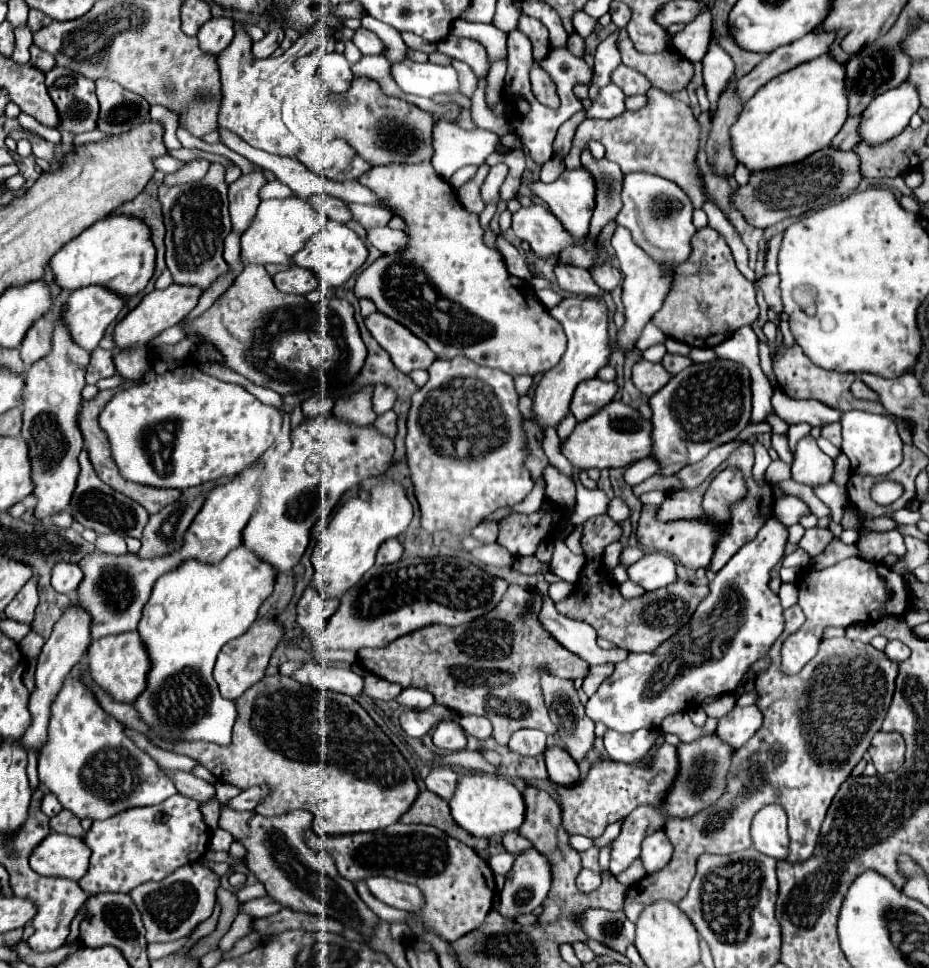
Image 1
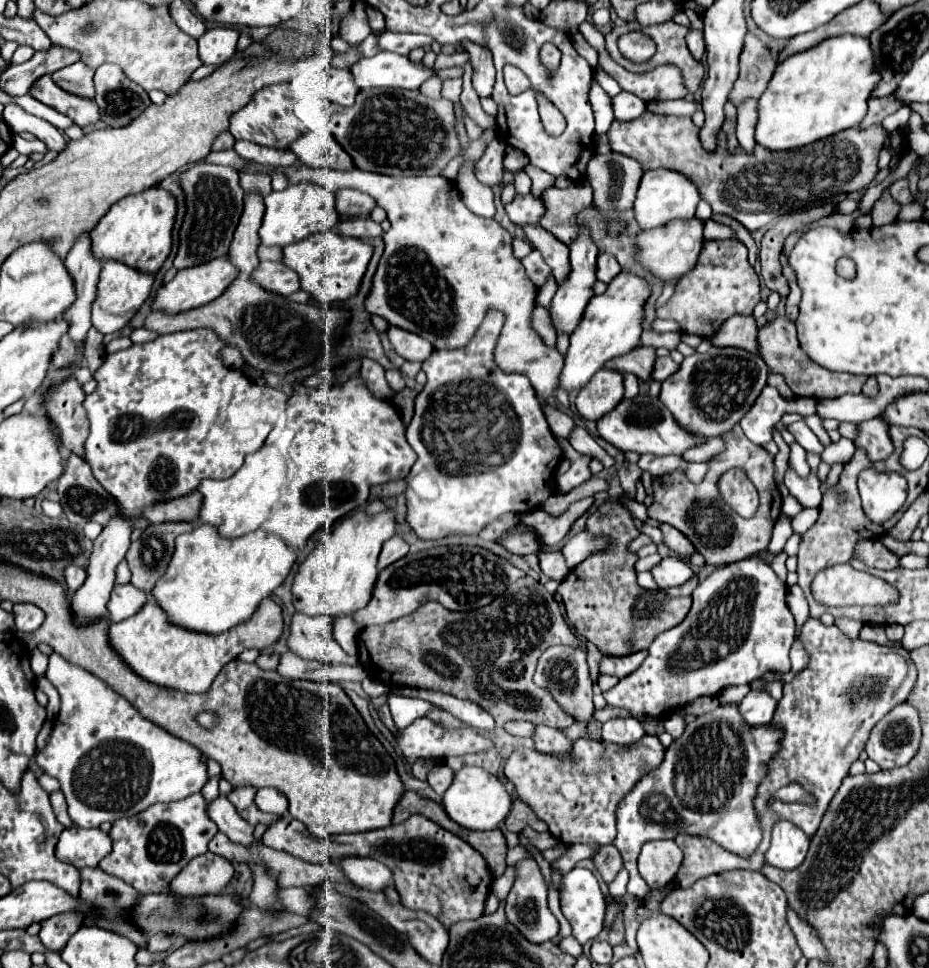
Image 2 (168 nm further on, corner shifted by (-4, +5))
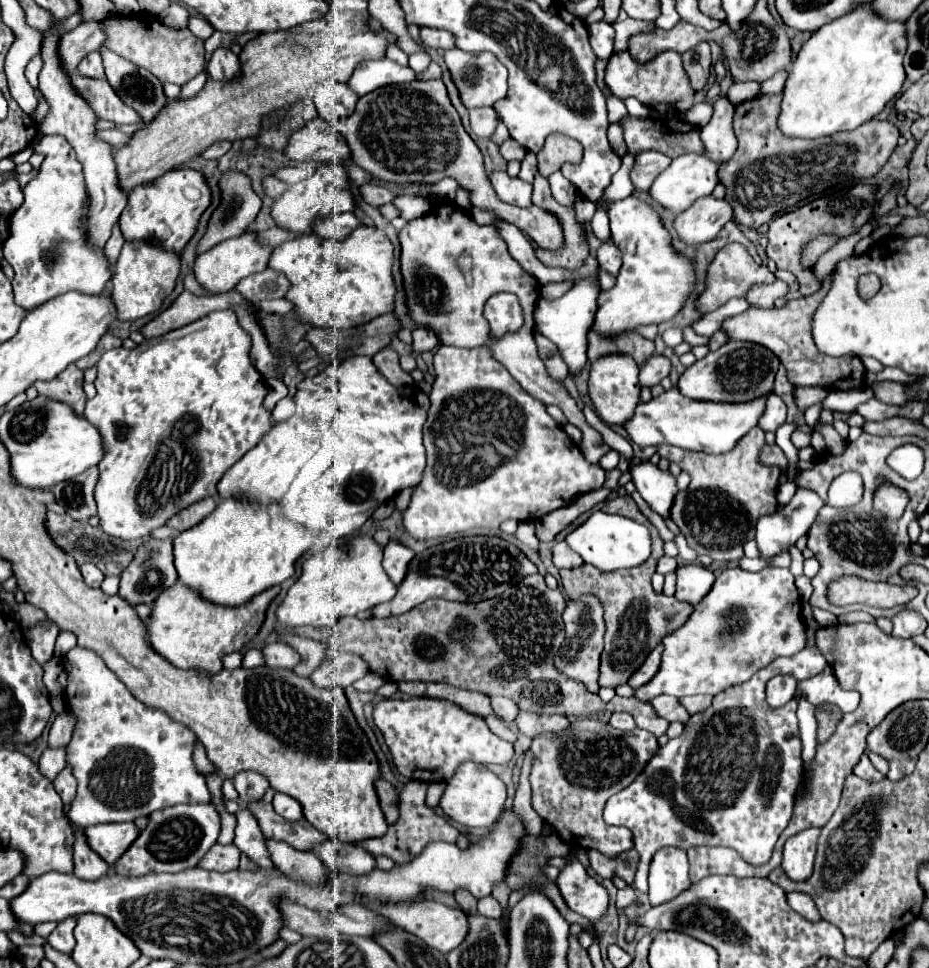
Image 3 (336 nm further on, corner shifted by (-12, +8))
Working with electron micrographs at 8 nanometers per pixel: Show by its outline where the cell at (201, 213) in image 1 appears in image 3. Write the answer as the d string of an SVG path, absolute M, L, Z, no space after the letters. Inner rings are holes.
M241 172L223 174L223 178L221 178L221 194L223 194L221 206L213 212L213 216L209 220L209 226L207 226L207 232L201 238L197 252L207 252L215 244L219 244L219 242L223 242L227 238L235 238L235 236L243 234L247 230L247 226L255 220L257 212L261 210L261 198L253 192L251 180L245 174L241 174Z

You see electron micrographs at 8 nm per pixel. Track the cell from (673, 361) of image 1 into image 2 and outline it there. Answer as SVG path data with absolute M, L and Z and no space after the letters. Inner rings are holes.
M657 357L655 369L653 369L653 379L655 379L655 381L665 381L665 379L671 377L677 369L679 369L679 365L677 365L671 357Z

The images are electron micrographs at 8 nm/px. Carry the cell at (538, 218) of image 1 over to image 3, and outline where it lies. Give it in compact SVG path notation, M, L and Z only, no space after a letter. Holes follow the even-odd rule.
M493 170L489 174L491 186L497 192L497 196L513 206L529 206L531 204L531 190L533 186L519 180L519 178L511 178L507 172L501 170Z

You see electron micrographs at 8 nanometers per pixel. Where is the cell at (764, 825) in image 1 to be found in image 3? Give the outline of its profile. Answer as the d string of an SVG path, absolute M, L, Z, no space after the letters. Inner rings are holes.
M809 828L809 830L803 830L803 832L795 834L797 836L797 844L795 844L795 836L791 836L785 842L781 868L785 870L785 874L791 880L805 882L813 874L813 860L815 860L819 832L821 830L817 830L817 828Z

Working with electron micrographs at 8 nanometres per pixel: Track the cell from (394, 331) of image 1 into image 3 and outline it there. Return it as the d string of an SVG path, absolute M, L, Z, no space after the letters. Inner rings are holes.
M415 328L413 330L413 348L417 352L433 350L437 344L439 344L439 340L431 328Z

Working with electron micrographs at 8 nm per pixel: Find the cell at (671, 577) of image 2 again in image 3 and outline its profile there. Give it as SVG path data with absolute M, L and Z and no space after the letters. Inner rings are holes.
M699 566L677 568L675 598L695 606L697 602L701 602L701 598L705 598L705 594L711 590L713 582L715 582L715 576L707 568L699 568Z

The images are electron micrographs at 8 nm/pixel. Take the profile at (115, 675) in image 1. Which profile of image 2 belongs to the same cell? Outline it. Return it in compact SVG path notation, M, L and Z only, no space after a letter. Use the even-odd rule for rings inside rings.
M271 597L261 601L251 621L237 625L231 631L225 631L223 635L215 635L215 637L203 633L191 633L167 623L167 617L161 611L161 607L149 599L139 613L109 627L109 645L115 649L115 653L119 653L119 657L123 657L129 669L133 669L141 679L167 689L205 693L211 687L217 673L229 661L237 659L245 649L261 651L277 643L283 637L283 629L285 623L283 623L281 607Z

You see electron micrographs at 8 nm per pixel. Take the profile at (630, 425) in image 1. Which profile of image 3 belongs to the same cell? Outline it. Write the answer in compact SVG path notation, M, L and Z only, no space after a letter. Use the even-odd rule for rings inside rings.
M671 388L663 392L663 396L657 396L647 404L639 404L635 416L625 424L625 430L641 448L673 444L687 450L723 454L729 452L751 428L757 426L763 412L765 396L749 402L705 402L687 398L677 388Z

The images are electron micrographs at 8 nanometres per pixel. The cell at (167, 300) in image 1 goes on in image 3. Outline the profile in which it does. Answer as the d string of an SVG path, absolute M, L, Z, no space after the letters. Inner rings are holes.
M245 232L237 238L231 238L231 240L225 240L221 244L213 246L213 250L203 252L195 262L195 278L205 290L229 292L229 290L235 288L235 284L241 278L265 270L271 254L273 254L273 246L261 244L259 238L257 238L257 232Z

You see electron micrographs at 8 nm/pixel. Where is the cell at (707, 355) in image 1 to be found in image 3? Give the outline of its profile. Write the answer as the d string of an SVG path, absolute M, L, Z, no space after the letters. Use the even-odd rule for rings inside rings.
M668 329L662 334L662 338L668 347L675 348L683 342L683 334L680 329Z

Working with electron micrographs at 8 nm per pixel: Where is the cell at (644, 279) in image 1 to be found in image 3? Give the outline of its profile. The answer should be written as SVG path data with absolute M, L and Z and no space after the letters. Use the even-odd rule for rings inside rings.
M705 196L677 216L675 228L683 242L701 244L713 240L729 220L733 220L733 208L729 208L729 202Z

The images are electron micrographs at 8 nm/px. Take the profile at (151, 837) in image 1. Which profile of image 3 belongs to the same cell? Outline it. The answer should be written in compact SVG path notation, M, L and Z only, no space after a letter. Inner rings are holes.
M179 804L157 810L149 816L149 826L115 862L115 870L125 876L145 876L153 872L181 872L185 868L193 868L217 842L219 830L219 814L211 804Z

